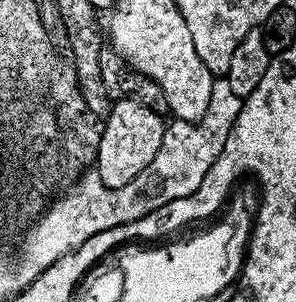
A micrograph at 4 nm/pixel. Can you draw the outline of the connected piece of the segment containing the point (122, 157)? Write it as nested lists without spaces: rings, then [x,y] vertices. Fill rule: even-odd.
[[[120,99],[113,104],[107,120],[100,130],[97,167],[102,183],[111,189],[126,187],[130,179],[134,179],[158,155],[162,147],[162,139],[166,128],[165,118],[137,101]]]

